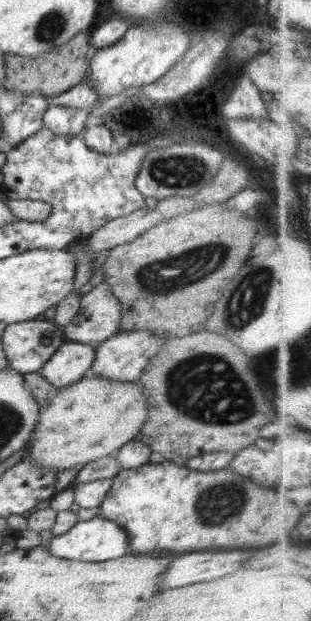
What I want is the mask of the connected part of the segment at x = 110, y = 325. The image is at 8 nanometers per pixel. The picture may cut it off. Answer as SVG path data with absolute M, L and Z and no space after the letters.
M101 282L80 301L80 311L62 327L66 341L97 347L115 335L121 328L121 305L109 288Z

